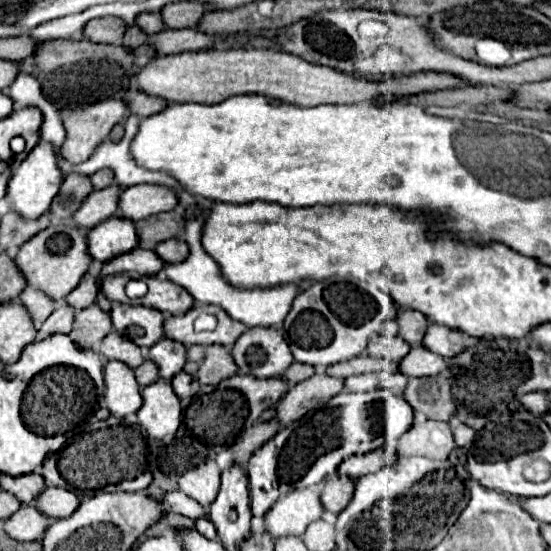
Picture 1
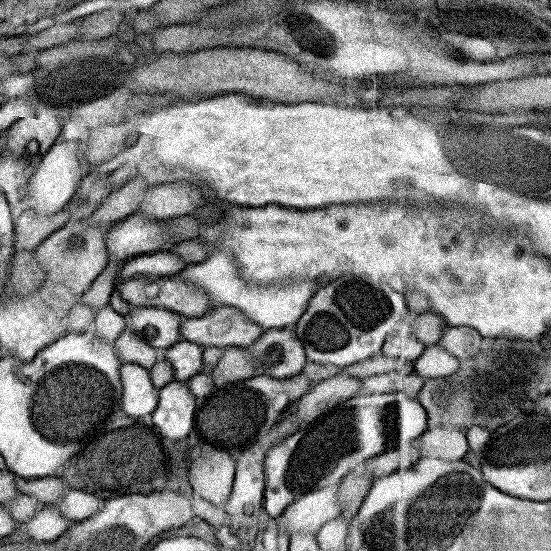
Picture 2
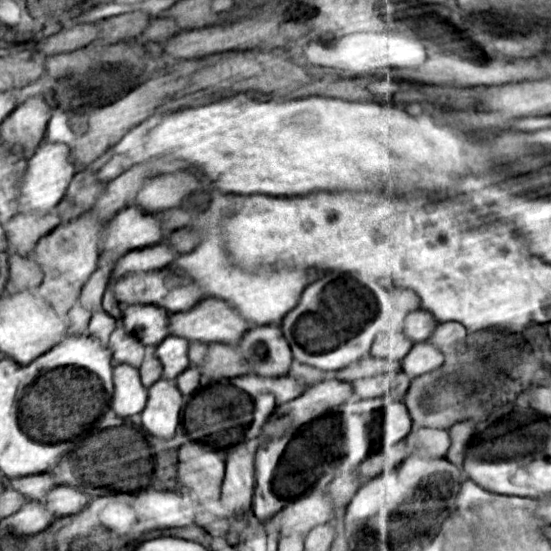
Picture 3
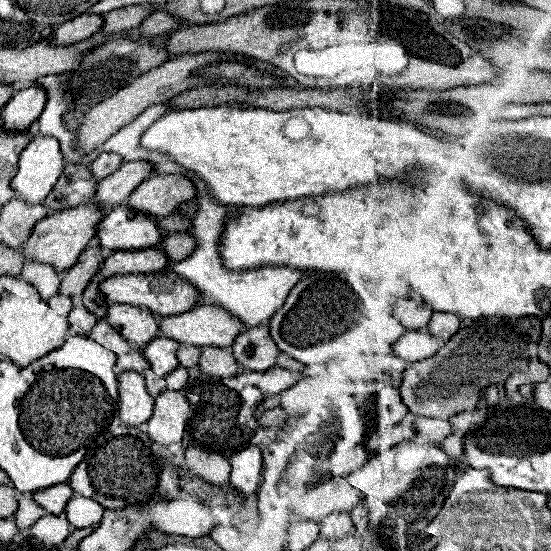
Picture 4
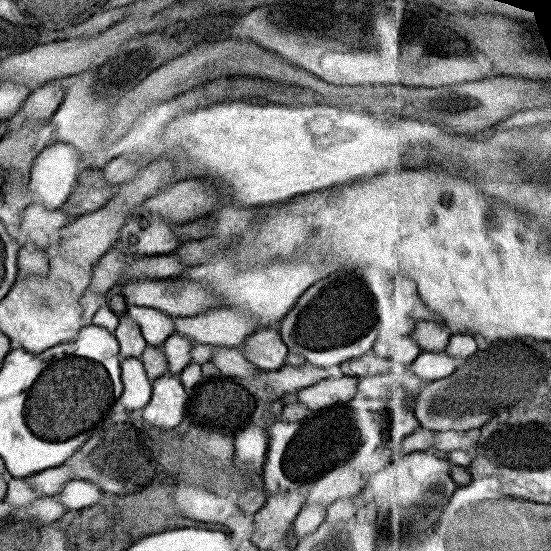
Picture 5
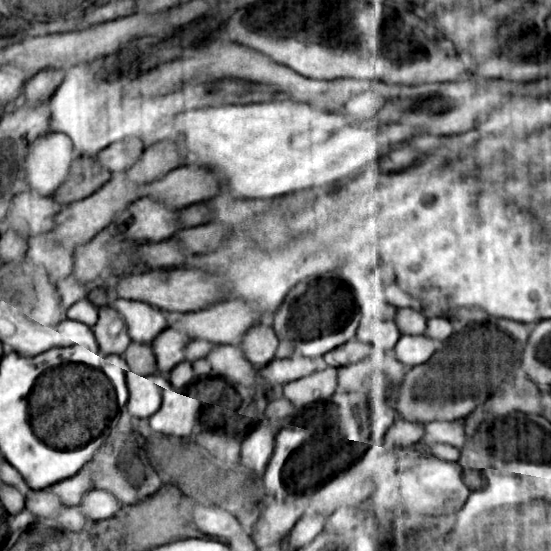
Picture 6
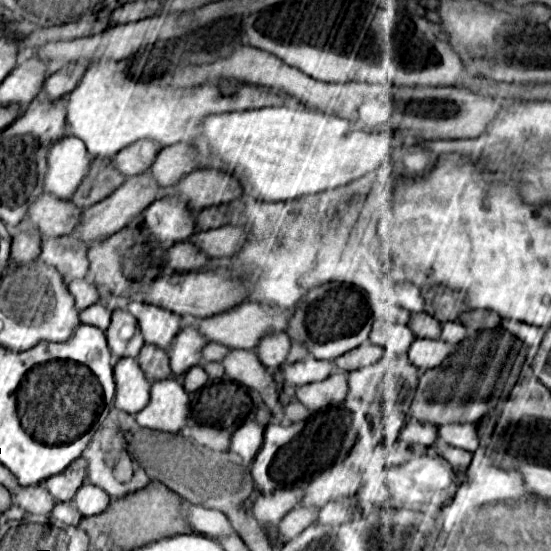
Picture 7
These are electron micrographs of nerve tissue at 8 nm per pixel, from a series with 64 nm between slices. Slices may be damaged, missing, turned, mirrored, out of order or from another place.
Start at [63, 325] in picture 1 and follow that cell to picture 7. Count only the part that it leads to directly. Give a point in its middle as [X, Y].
[86, 294]

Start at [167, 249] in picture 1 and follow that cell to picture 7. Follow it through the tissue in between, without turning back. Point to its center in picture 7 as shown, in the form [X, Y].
[225, 243]

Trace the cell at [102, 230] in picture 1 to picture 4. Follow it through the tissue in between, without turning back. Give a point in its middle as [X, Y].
[123, 229]

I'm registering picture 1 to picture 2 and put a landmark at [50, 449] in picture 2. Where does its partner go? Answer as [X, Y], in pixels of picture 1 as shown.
[36, 447]

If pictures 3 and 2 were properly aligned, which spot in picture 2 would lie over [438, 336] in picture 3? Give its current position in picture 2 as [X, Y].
[452, 339]

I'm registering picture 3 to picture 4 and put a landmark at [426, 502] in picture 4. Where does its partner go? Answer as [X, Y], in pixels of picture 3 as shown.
[428, 515]

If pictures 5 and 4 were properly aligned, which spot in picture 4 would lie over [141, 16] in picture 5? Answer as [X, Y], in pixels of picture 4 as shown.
[129, 22]

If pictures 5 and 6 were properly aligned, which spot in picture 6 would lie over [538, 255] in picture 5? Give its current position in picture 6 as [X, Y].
[518, 246]

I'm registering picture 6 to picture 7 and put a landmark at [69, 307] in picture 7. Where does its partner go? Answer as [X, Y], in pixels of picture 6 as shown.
[56, 303]

